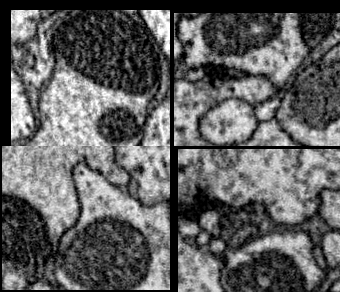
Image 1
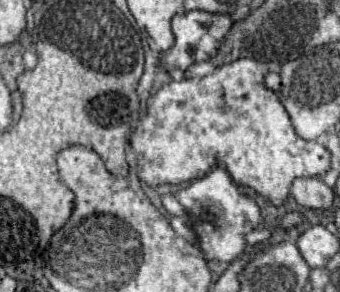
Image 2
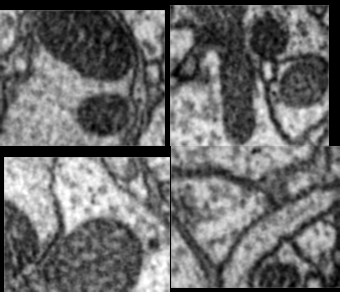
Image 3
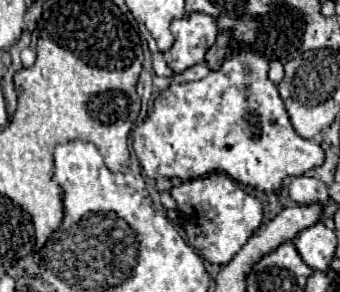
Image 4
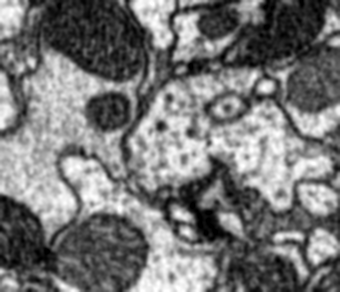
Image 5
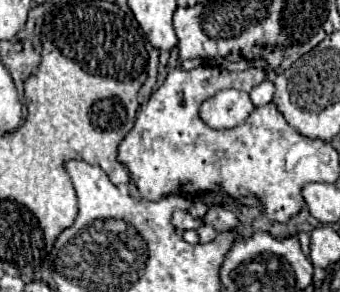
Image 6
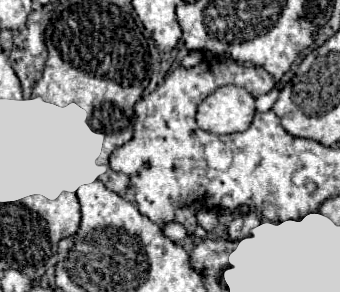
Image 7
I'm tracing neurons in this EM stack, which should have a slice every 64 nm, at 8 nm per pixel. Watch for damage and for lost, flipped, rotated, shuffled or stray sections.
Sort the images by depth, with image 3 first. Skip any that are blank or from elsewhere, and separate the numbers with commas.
3, 4, 2, 5, 6, 1, 7

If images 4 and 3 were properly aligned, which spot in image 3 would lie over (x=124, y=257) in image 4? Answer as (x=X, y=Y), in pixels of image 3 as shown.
(x=128, y=268)

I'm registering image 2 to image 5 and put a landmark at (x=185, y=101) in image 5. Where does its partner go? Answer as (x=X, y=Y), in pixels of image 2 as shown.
(x=185, y=101)

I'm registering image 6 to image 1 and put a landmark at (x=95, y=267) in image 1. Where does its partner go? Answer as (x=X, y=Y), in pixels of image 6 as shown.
(x=94, y=269)

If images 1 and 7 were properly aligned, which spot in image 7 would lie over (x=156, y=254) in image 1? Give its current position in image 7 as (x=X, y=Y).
(x=155, y=256)

